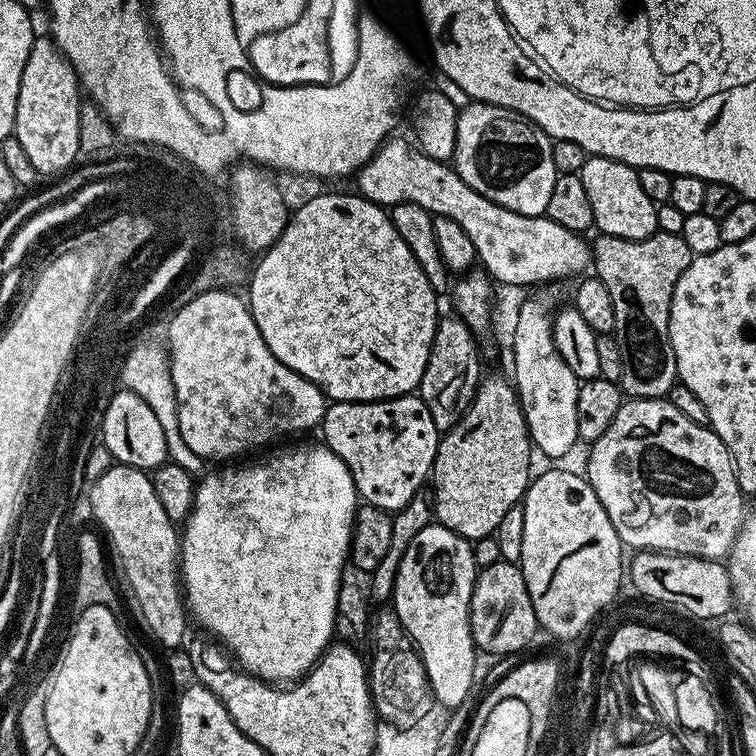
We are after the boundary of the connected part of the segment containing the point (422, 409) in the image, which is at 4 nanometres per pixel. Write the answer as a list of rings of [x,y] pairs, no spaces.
[[[409,394],[406,396],[394,396],[390,400],[369,400],[367,402],[332,402],[325,407],[324,419],[322,421],[322,429],[324,428],[323,443],[327,444],[329,450],[334,454],[338,454],[338,458],[342,458],[342,462],[346,462],[346,466],[350,470],[350,474],[354,478],[354,486],[356,487],[356,495],[365,504],[373,504],[382,510],[390,513],[397,513],[410,502],[410,498],[414,498],[414,494],[421,491],[425,487],[426,481],[429,479],[432,471],[432,463],[436,457],[436,448],[440,444],[441,433],[437,432],[434,426],[434,418],[430,418],[430,410],[426,410],[426,402],[420,400],[419,395]]]

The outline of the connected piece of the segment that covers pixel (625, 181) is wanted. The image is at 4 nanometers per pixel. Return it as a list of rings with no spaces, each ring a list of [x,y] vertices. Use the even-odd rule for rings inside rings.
[[[589,155],[578,175],[582,178],[582,186],[586,186],[586,195],[590,197],[590,206],[594,209],[594,228],[597,233],[641,240],[657,231],[658,206],[646,198],[646,190],[642,190],[642,182],[638,182],[638,171],[631,164],[613,160],[611,156]]]

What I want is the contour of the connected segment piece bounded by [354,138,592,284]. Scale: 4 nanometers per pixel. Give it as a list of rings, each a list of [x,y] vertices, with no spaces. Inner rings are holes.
[[[385,139],[376,153],[369,156],[368,163],[355,173],[359,195],[381,206],[414,202],[436,216],[454,218],[466,230],[470,242],[474,242],[476,260],[484,263],[483,271],[496,282],[544,284],[547,280],[579,277],[589,271],[592,250],[581,233],[558,226],[547,214],[527,216],[506,210],[466,186],[451,163],[430,158],[415,147],[408,148],[404,140],[392,139]]]

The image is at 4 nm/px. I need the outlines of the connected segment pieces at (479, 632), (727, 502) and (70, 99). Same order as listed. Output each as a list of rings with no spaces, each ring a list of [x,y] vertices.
[[[501,562],[477,571],[470,602],[470,626],[477,649],[493,652],[501,658],[507,657],[507,652],[522,651],[535,638],[538,625],[534,606],[526,590],[524,575],[515,563]]]
[[[632,398],[621,403],[614,422],[610,422],[610,430],[606,430],[606,434],[602,434],[602,438],[591,441],[590,448],[592,448],[592,453],[588,456],[587,482],[594,490],[594,494],[598,494],[598,502],[602,502],[614,530],[618,534],[620,543],[625,549],[642,552],[673,552],[683,556],[697,556],[703,560],[719,561],[723,561],[731,553],[736,535],[740,533],[740,526],[744,523],[746,496],[741,492],[736,481],[736,465],[732,463],[732,455],[728,453],[728,447],[720,441],[718,434],[711,428],[698,422],[690,422],[690,418],[686,418],[686,414],[682,414],[682,410],[678,410],[667,398],[658,400]]]
[[[37,35],[30,46],[30,54],[22,70],[22,82],[18,86],[14,129],[14,134],[18,142],[22,142],[22,150],[26,150],[34,170],[42,174],[64,174],[77,163],[80,156],[78,114],[81,103],[80,81],[77,80],[76,71],[69,64],[68,57],[61,54],[56,43],[47,35]]]

